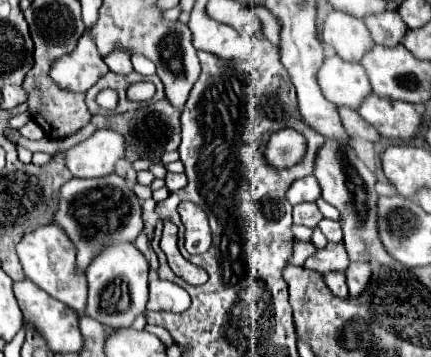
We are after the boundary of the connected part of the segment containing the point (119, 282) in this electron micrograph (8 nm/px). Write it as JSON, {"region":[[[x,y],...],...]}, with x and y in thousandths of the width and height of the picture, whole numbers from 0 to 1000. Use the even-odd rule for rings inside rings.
{"region":[[[271,681],[267,692],[248,692],[248,703],[234,703],[202,748],[206,843],[197,877],[244,916],[304,916],[313,888],[336,871],[341,759],[346,742],[309,681]]]}

